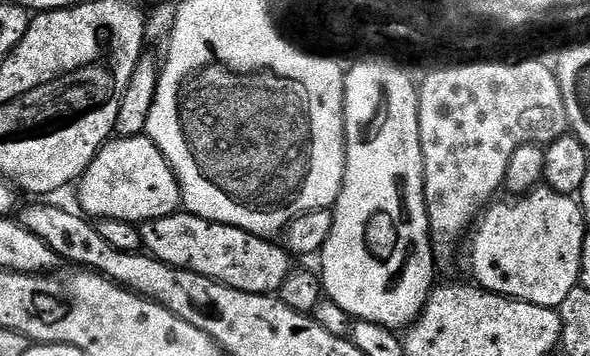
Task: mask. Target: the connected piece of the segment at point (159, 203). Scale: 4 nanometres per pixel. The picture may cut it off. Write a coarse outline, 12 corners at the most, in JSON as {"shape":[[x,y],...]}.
{"shape":[[144,134],[108,140],[77,188],[95,221],[140,225],[182,206]]}

